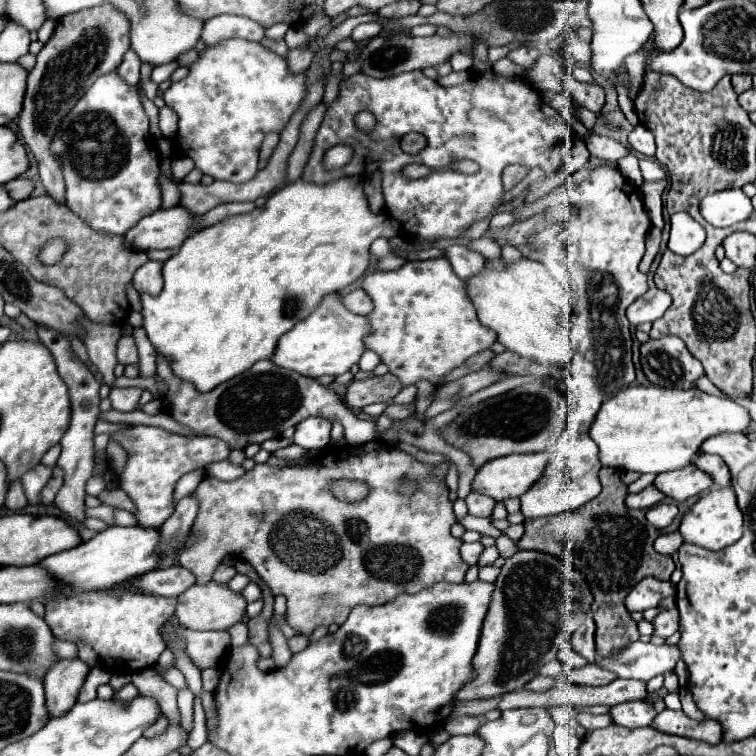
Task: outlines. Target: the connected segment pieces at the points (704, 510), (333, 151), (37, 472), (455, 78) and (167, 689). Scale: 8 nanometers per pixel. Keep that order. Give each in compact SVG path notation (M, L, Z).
M730 486L728 488L712 488L682 518L680 534L684 536L684 542L696 544L696 546L702 546L708 550L722 550L730 544L738 542L738 538L742 538L742 524L744 524L744 518L736 504L734 490Z
M334 146L334 148L330 148L328 152L326 152L326 156L324 156L324 166L326 168L340 168L340 166L344 166L348 160L352 158L352 148L350 146Z
M38 464L34 470L26 472L26 476L22 476L22 484L24 484L24 490L26 490L28 502L30 502L32 506L42 504L40 492L42 492L42 488L44 488L46 482L48 482L50 472L52 472L52 468L46 468L46 466Z
M450 72L448 76L438 78L438 84L440 84L440 86L456 86L456 84L466 82L468 78L470 78L470 74L468 74L468 72Z
M152 668L132 674L132 684L138 688L138 692L142 696L150 696L150 698L158 700L164 716L170 722L174 722L174 724L180 722L180 714L178 714L178 706L176 706L178 690L174 686L170 686L166 680L162 680Z

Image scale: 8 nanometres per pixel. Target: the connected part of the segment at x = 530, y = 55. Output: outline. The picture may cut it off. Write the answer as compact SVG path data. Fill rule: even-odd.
M520 46L518 50L508 52L508 58L512 62L520 64L522 68L530 68L538 56L540 56L540 50L534 50L534 48L528 48L528 46Z

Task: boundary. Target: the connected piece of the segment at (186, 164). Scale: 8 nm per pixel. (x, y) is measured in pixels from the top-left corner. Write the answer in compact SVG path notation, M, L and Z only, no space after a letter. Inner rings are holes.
M179 156L171 160L172 175L178 181L183 181L194 167L193 160L188 156Z

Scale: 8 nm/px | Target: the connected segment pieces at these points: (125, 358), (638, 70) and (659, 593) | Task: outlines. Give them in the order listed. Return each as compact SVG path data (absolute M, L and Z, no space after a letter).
M124 336L118 340L116 346L116 358L120 364L138 364L138 352L134 346L134 338L132 336Z
M640 49L634 54L627 56L624 60L624 65L631 78L628 96L632 100L637 96L643 84L646 56L646 50Z
M650 576L650 578L640 580L632 588L632 592L626 596L626 608L630 612L656 608L664 598L674 596L674 592L676 592L676 586L672 582L664 582L664 580Z

